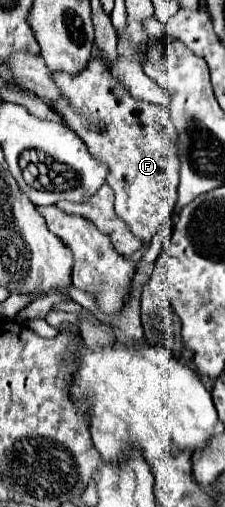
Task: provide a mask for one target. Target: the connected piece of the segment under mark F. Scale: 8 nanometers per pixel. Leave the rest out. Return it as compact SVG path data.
M96 55L88 61L80 75L68 75L64 71L52 71L52 81L60 87L60 99L52 101L52 109L58 117L72 129L84 143L88 143L88 151L102 163L108 165L108 185L116 193L116 213L122 221L128 223L130 231L142 241L150 241L164 219L172 213L176 205L176 189L180 181L180 159L176 151L176 127L168 119L168 109L162 105L154 105L148 101L134 99L120 81L110 73L104 57Z

